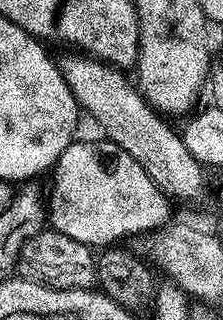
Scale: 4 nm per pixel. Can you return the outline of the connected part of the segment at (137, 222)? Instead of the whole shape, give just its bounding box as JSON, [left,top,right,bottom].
[47,138,170,246]

